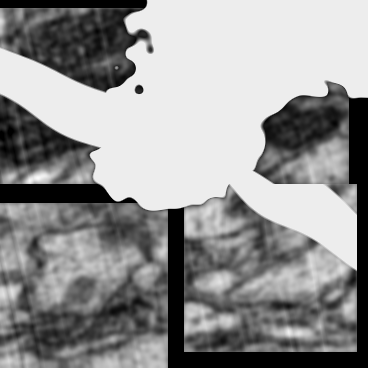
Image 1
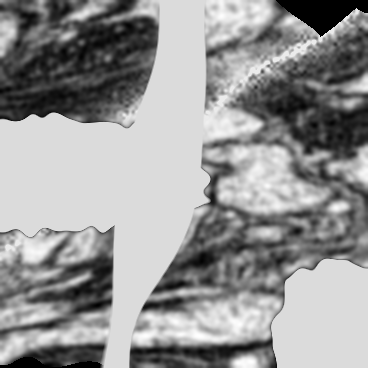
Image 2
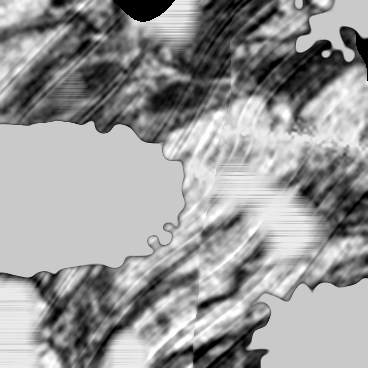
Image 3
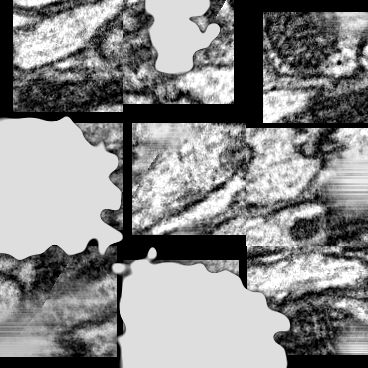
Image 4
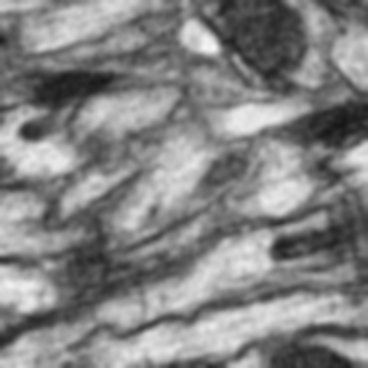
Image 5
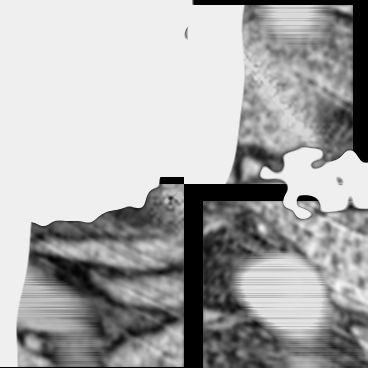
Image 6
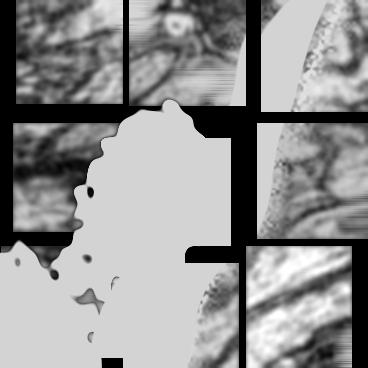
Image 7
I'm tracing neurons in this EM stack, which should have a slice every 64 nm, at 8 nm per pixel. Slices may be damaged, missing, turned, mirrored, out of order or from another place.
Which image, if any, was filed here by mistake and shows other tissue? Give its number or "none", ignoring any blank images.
6

